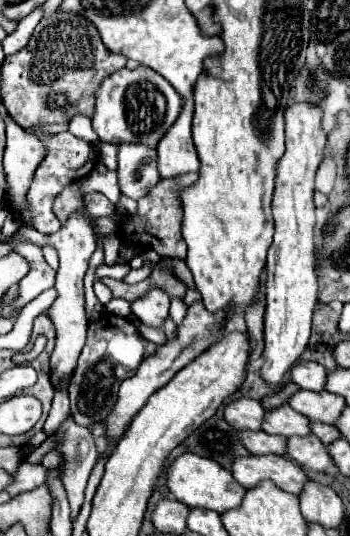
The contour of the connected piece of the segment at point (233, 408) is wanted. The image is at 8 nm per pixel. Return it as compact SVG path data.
M239 398L225 406L225 420L235 430L261 430L263 406L251 398Z

